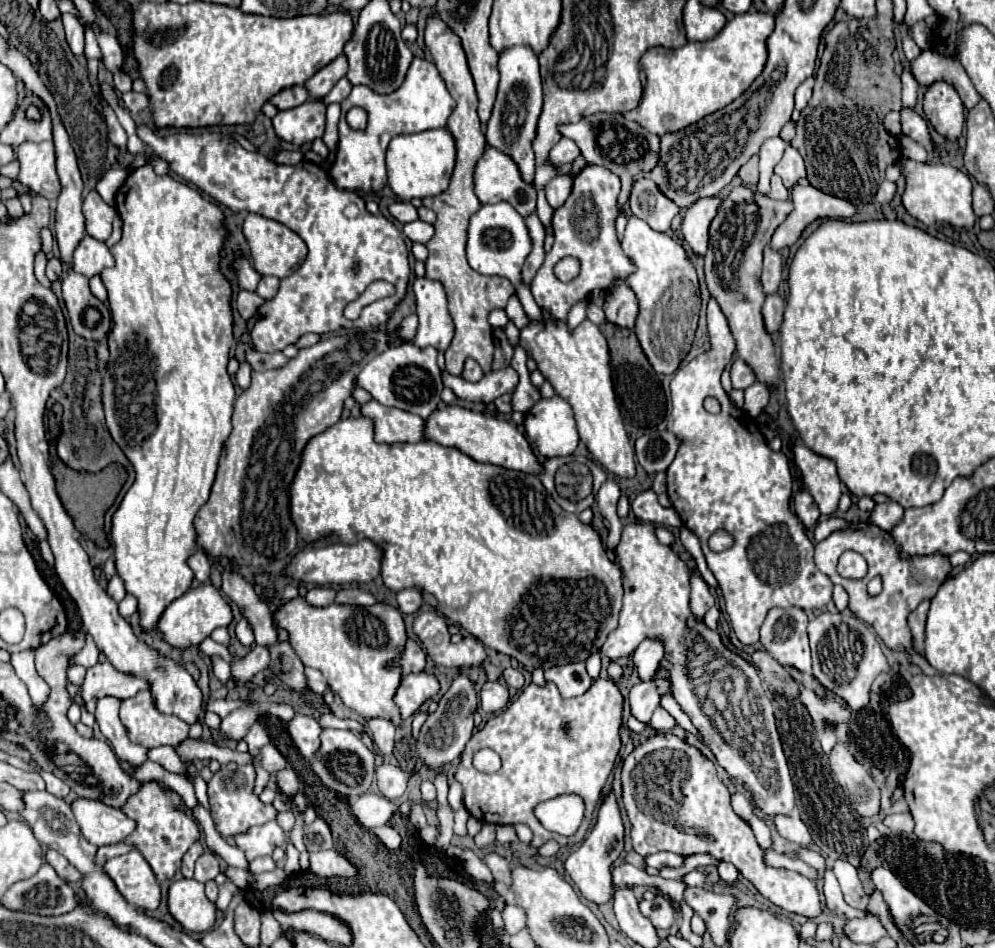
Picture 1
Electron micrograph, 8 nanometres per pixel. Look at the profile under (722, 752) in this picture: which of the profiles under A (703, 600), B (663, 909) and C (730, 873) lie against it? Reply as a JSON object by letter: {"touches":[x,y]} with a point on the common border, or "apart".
{"A":{"touches":[690,596]},"B":"apart","C":"apart"}

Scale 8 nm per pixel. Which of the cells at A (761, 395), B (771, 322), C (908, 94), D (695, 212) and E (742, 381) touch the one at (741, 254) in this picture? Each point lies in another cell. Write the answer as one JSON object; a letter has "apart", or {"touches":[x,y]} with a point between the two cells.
{"A":{"touches":[764,383]},"B":{"touches":[763,319]},"C":"apart","D":{"touches":[709,227]},"E":{"touches":[748,365]}}

